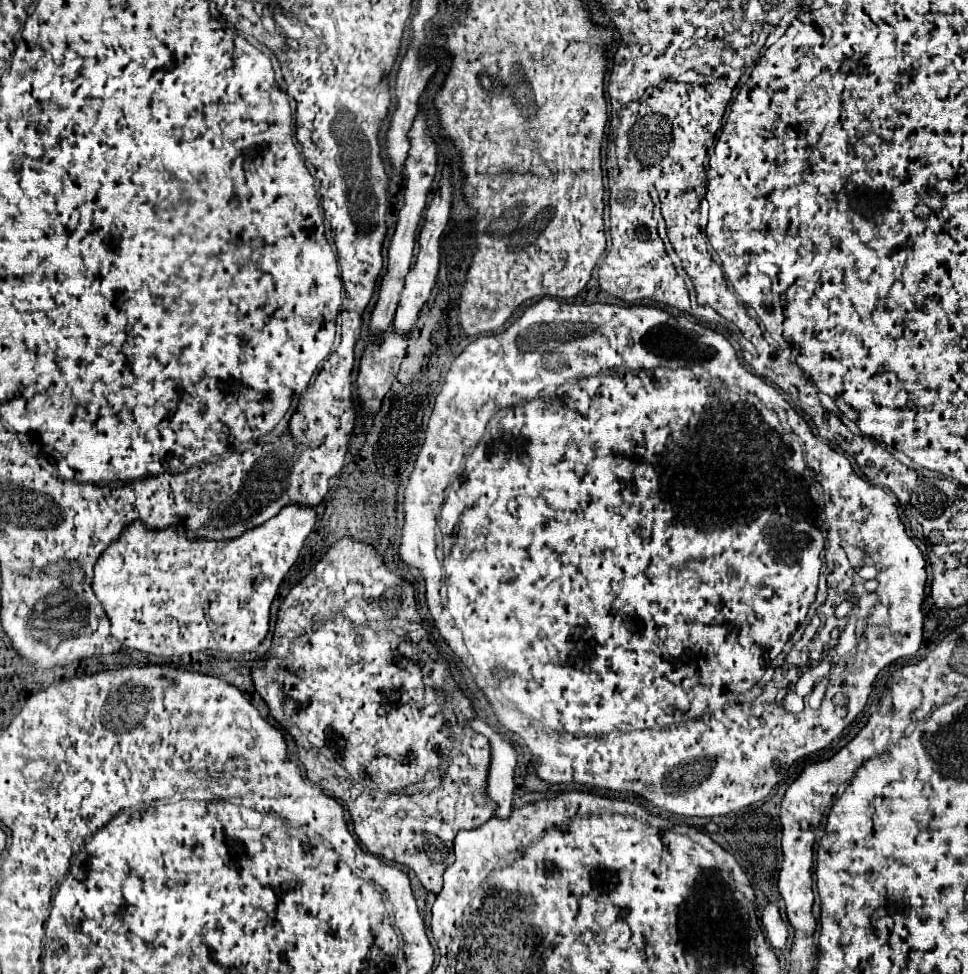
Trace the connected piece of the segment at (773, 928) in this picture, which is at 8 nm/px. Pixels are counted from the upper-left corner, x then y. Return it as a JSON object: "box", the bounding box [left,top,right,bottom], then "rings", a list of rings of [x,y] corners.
{"box":[762,902,788,950],"rings":[[[768,902],[764,906],[764,910],[762,910],[762,924],[764,924],[764,930],[768,930],[770,946],[776,948],[776,950],[782,950],[786,946],[786,942],[788,942],[788,926],[782,920],[776,904]]]}

